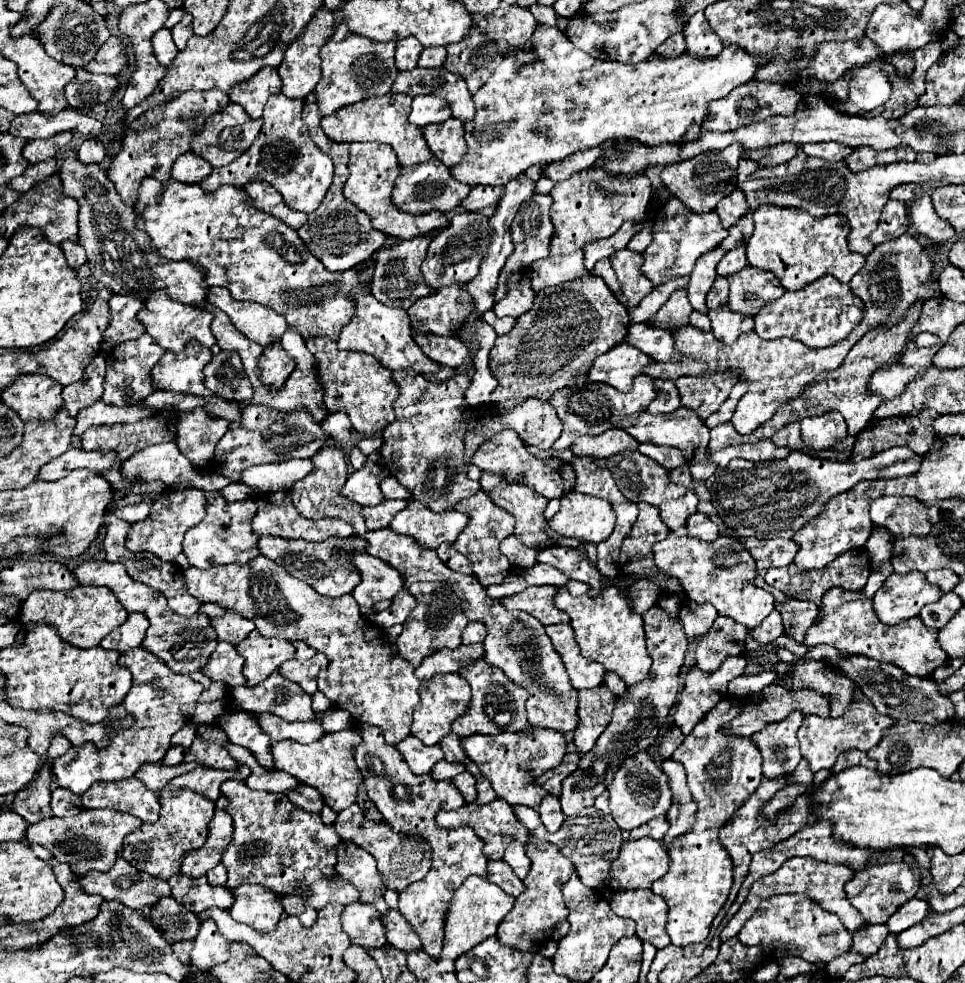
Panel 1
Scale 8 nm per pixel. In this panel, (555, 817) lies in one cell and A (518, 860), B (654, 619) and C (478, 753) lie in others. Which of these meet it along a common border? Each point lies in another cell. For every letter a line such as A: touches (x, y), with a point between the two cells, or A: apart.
A: apart
B: touches (560, 807)
C: touches (541, 801)

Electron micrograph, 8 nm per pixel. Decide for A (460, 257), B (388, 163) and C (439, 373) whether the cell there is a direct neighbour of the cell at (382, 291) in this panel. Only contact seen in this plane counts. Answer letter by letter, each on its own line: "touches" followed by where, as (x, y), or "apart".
A: touches (423, 261)
B: touches (417, 235)
C: touches (382, 302)

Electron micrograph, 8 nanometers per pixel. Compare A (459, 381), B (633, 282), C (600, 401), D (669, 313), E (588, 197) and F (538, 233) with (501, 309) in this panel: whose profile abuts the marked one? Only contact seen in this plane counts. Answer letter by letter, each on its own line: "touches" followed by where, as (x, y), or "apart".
A: apart
B: apart
C: apart
D: apart
E: touches (529, 282)
F: touches (507, 284)

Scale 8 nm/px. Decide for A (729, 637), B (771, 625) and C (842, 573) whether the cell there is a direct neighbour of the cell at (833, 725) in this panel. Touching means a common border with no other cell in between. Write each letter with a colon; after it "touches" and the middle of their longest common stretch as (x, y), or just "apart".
A: apart
B: apart
C: apart

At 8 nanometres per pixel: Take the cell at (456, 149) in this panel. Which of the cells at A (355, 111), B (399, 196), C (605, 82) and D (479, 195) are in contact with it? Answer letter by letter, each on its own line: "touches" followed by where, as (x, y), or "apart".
A: touches (426, 142)
B: touches (441, 161)
C: touches (465, 142)
D: apart

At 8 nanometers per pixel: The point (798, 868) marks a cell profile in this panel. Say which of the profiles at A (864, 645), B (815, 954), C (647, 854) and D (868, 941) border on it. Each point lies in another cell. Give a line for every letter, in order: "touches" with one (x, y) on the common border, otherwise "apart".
A: apart
B: touches (808, 899)
C: apart
D: touches (860, 928)

